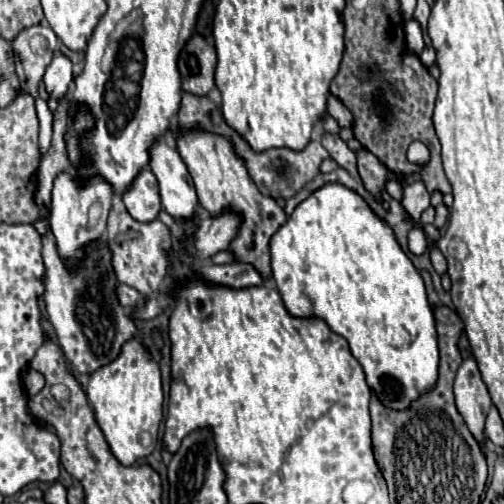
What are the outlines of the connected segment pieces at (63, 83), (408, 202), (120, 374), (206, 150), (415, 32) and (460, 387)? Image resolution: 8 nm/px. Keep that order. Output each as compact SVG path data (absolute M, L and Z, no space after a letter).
M55 49L53 53L53 59L43 75L43 83L47 87L47 93L51 95L51 101L49 101L49 109L55 111L57 107L57 101L59 97L63 97L69 89L69 83L73 81L73 75L71 75L71 61L69 57L65 57L59 49Z
M415 181L415 183L411 183L411 185L407 185L405 189L405 195L403 195L403 201L401 201L401 205L405 207L405 211L415 219L415 221L419 221L419 215L431 205L429 203L429 193L427 193L427 189L425 189L425 185L421 183L421 181Z
M141 335L131 337L111 365L103 365L103 369L89 375L87 397L113 455L123 465L133 465L155 449L157 429L163 417L163 389L159 365L147 353Z
M175 127L175 129L169 129L167 135L173 137L175 147L193 177L199 205L203 205L211 215L219 215L227 207L243 215L241 231L233 239L229 251L235 253L237 261L251 263L267 279L271 275L269 239L285 223L287 219L285 211L277 205L273 197L265 197L263 193L259 193L257 185L251 181L251 175L247 173L245 161L235 153L235 145L231 145L227 137L203 131L199 127L195 129Z
M414 19L406 21L404 24L405 43L409 53L415 53L415 55L421 55L425 43L423 39L422 29Z
M465 359L455 377L455 403L459 413L463 415L469 431L479 441L485 453L485 417L487 409L491 409L491 397L481 379L479 367L473 359Z

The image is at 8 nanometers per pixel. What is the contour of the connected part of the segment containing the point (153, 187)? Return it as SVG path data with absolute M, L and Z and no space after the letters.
M143 167L139 171L139 177L131 183L131 189L123 193L123 203L133 219L137 221L153 221L161 209L159 199L159 187L155 181L155 175L149 167Z

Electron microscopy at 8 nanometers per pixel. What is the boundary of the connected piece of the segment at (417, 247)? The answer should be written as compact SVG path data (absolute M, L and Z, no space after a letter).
M417 223L417 225L413 227L413 231L409 233L409 249L411 249L411 253L421 255L421 253L425 251L425 247L427 247L427 243L425 243L425 233L423 233L423 229L421 229L421 223Z

